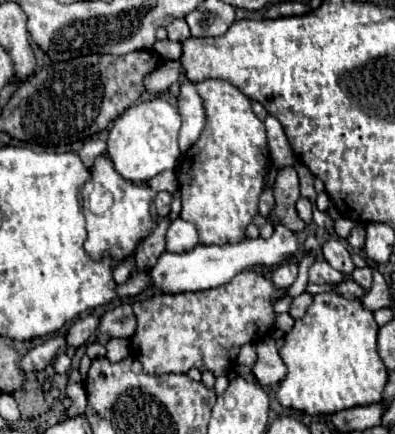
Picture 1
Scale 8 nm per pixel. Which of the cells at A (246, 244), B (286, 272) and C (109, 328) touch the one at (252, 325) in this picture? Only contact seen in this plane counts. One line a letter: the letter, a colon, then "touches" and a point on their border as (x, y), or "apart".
A: touches (205, 289)
B: touches (273, 284)
C: touches (136, 321)

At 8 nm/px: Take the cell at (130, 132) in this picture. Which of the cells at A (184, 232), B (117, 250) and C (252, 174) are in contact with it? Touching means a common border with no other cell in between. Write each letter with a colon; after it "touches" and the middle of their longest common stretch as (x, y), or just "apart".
A: apart
B: touches (119, 173)
C: touches (177, 161)

